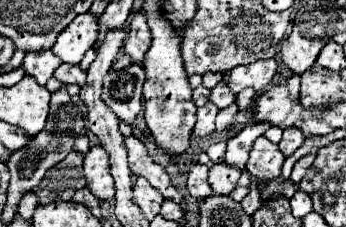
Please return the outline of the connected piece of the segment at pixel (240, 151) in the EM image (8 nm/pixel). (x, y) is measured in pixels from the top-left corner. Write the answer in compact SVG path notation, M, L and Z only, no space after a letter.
M255 122L245 126L237 136L233 136L227 142L227 152L225 152L225 162L245 168L245 162L249 158L249 150L253 148L253 142L263 136L269 130L269 122Z

